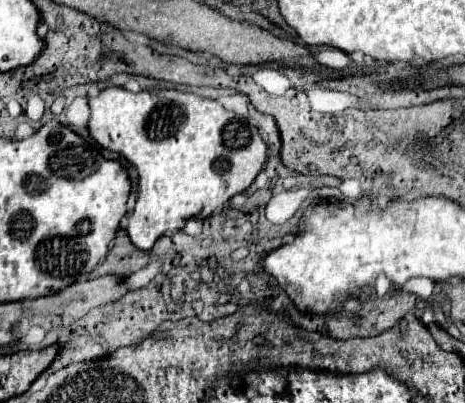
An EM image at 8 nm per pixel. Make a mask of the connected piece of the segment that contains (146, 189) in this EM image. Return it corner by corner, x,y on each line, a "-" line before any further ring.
107,87
89,97
89,109
89,135
103,149
123,155
139,173
137,205
125,231
143,251
149,251
161,235
183,229
187,219
219,213
233,195
255,181
267,159
257,127
215,99
173,89
153,95

